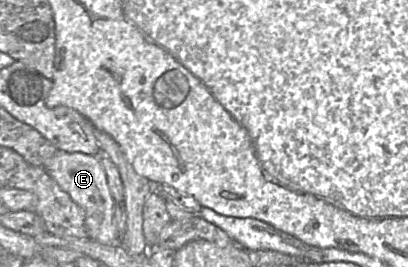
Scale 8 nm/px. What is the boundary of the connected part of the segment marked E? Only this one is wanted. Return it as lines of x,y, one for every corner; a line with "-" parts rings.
57,149
56,153
44,163
43,168
59,187
84,210
87,238
101,244
120,243
114,219
116,203
110,193
99,156
90,156
80,152
67,153

